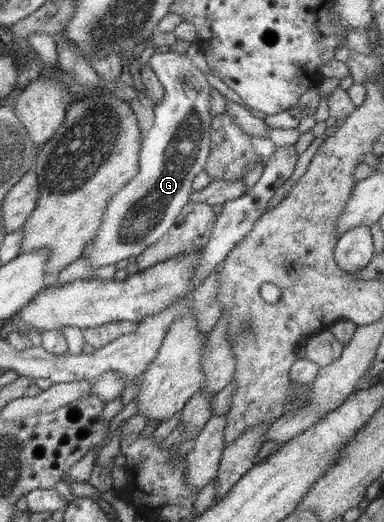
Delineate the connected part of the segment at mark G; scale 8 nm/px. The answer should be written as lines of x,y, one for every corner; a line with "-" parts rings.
172,49
165,53
154,51
148,63
162,84
163,98
152,109
153,124
146,129
144,137
140,139
137,174
110,198
98,231
85,247
82,257
86,258
92,267
98,268
132,255
137,256
145,247
158,241
172,227
182,206
189,202
189,195
193,190
192,179
204,169
209,154
212,119
208,101
211,87
202,72
192,64
186,54
176,53

